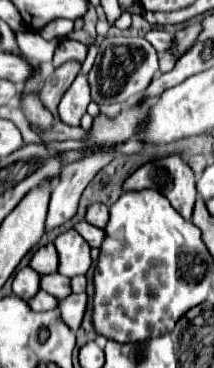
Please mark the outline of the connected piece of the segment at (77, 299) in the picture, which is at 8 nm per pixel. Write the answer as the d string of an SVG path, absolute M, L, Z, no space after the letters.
M70 294L70 296L66 296L64 300L58 300L60 318L62 318L62 322L64 322L72 332L76 332L76 330L80 328L84 310L86 310L86 294Z

